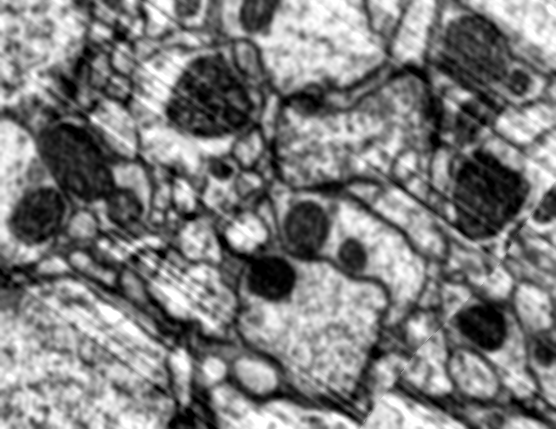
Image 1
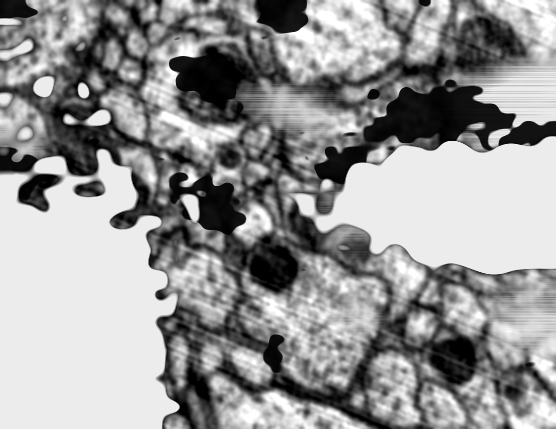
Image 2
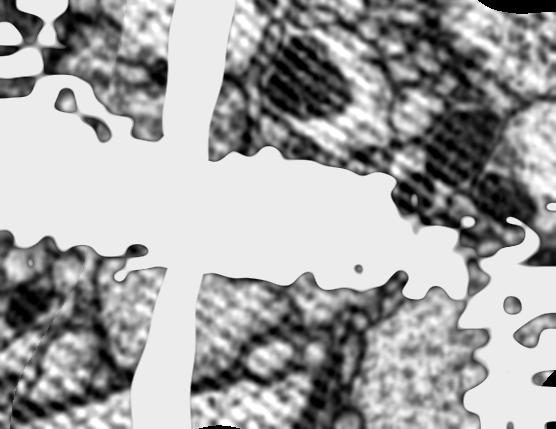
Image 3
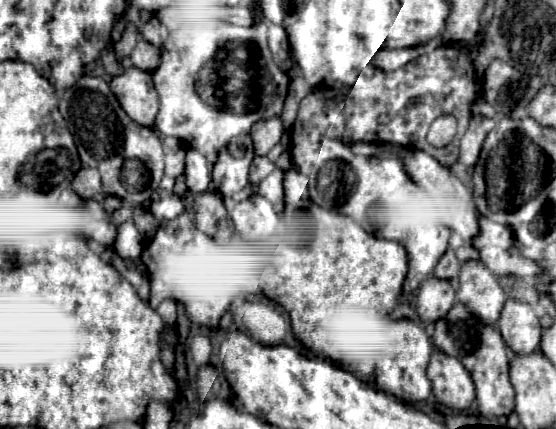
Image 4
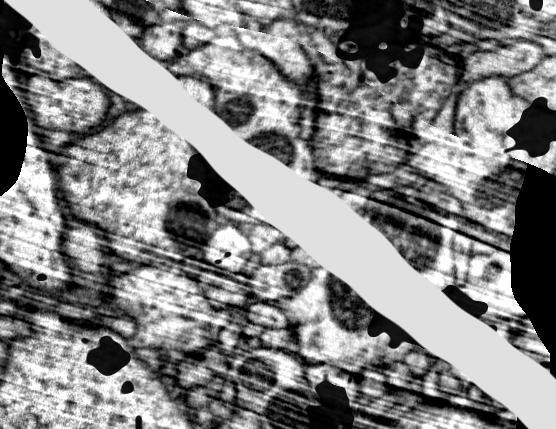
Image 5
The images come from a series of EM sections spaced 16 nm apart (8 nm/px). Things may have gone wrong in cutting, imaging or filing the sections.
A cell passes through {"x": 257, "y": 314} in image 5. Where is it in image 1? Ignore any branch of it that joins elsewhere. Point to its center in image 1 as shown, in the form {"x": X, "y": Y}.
{"x": 185, "y": 201}

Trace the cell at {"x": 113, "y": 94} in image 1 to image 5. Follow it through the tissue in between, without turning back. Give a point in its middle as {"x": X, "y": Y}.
{"x": 371, "y": 383}

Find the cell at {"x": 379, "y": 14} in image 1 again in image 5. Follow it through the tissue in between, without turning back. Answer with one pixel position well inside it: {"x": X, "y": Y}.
{"x": 554, "y": 87}

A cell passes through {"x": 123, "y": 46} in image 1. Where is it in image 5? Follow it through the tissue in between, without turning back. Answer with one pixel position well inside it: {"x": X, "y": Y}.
{"x": 396, "y": 375}

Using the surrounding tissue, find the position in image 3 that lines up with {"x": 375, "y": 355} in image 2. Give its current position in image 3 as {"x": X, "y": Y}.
{"x": 95, "y": 334}

